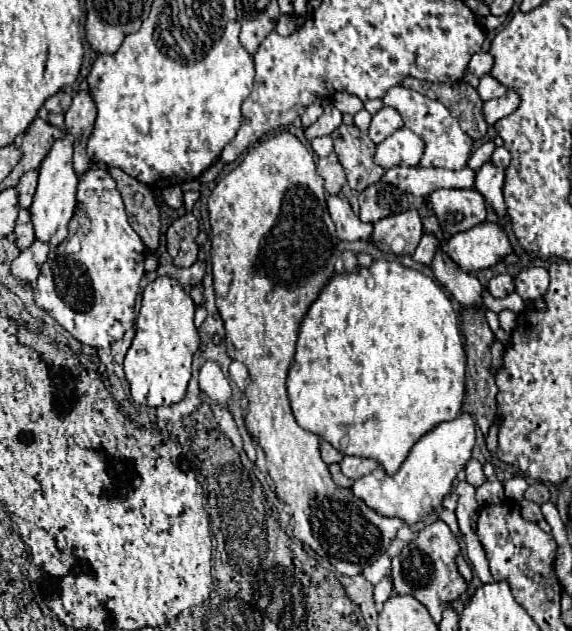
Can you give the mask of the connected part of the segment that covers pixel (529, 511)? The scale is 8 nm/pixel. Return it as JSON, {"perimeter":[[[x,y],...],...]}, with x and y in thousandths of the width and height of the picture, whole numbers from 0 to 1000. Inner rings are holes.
{"perimeter":[[[914,792],[914,796],[911,796],[911,815],[914,815],[914,821],[921,821],[925,827],[946,827],[946,824],[949,824],[946,802],[935,799],[935,796],[925,796],[925,792]]]}

